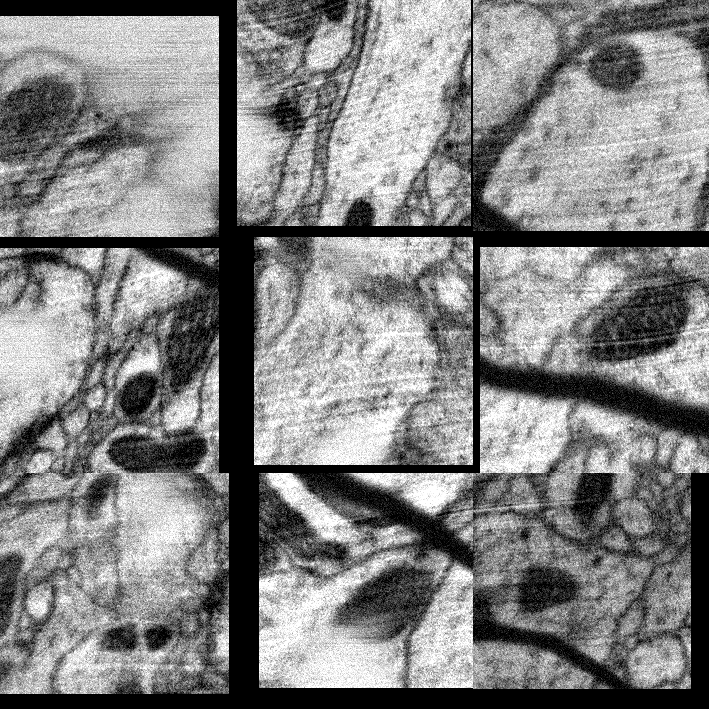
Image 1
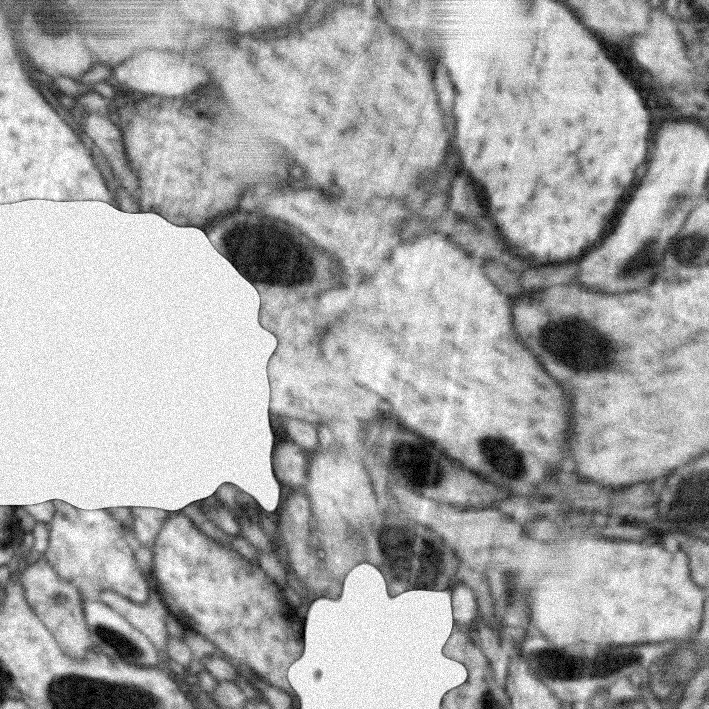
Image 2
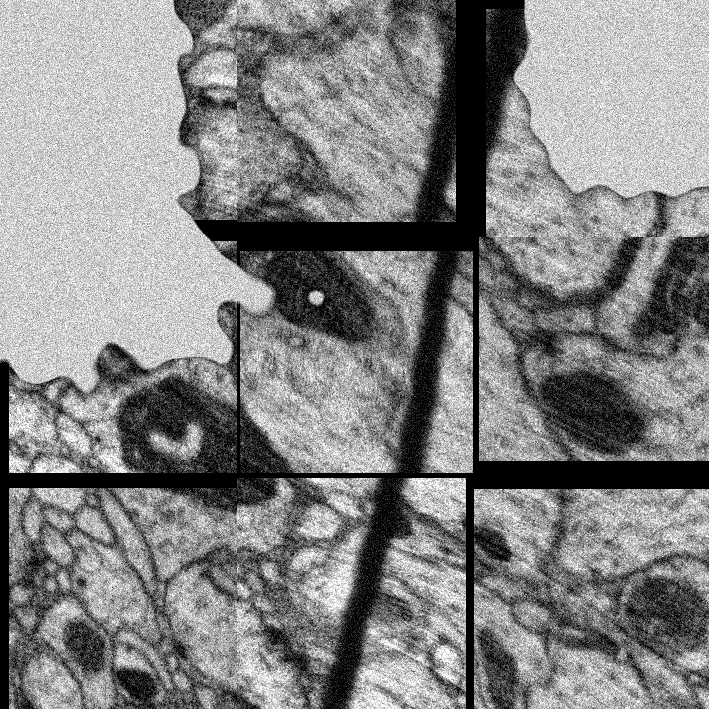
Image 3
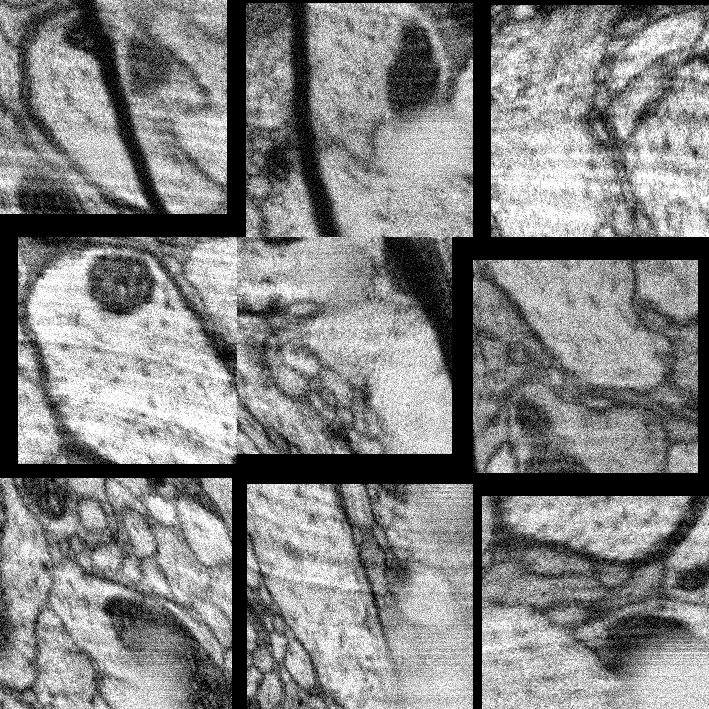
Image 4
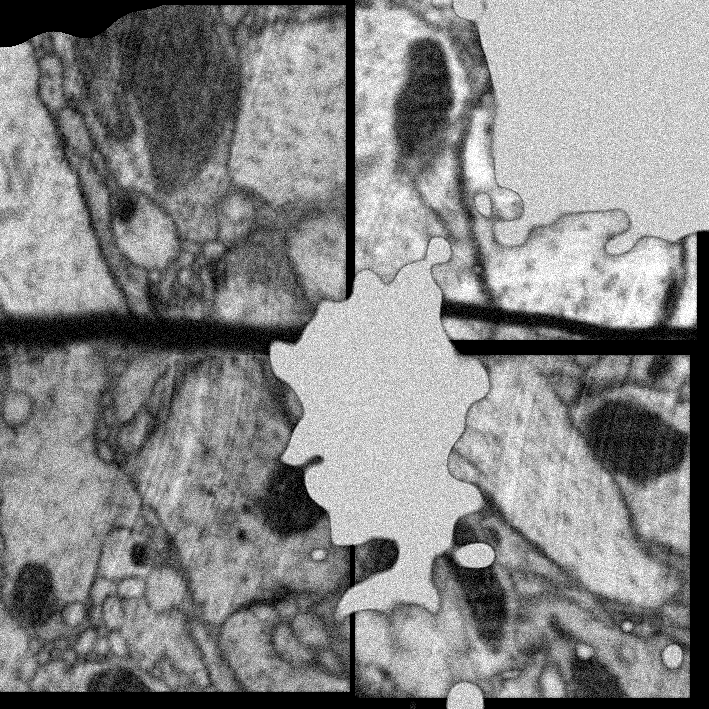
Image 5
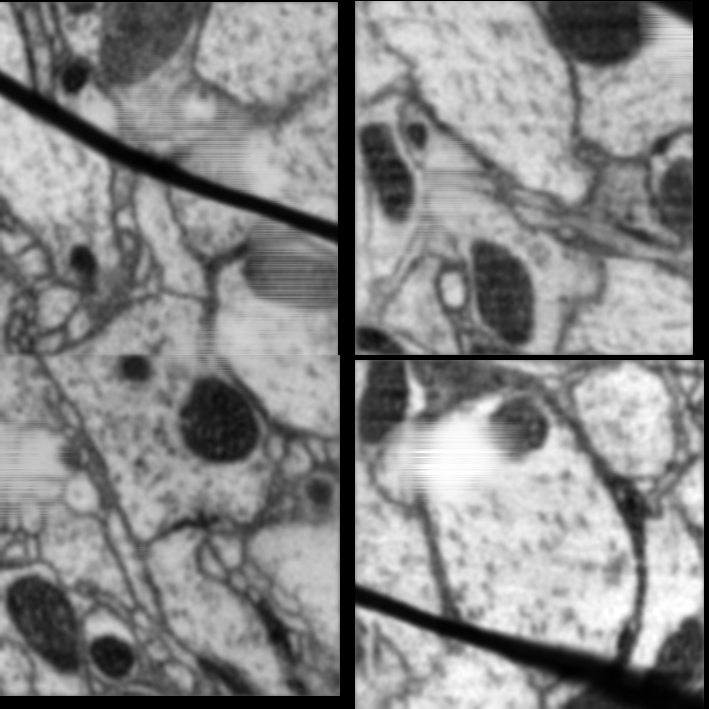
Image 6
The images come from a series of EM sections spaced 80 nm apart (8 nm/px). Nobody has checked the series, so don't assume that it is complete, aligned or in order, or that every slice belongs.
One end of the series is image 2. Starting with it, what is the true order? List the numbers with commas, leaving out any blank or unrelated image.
2, 3, 1, 6, 5, 4

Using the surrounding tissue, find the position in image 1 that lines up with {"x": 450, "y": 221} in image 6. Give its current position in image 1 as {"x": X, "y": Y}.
{"x": 39, "y": 540}

